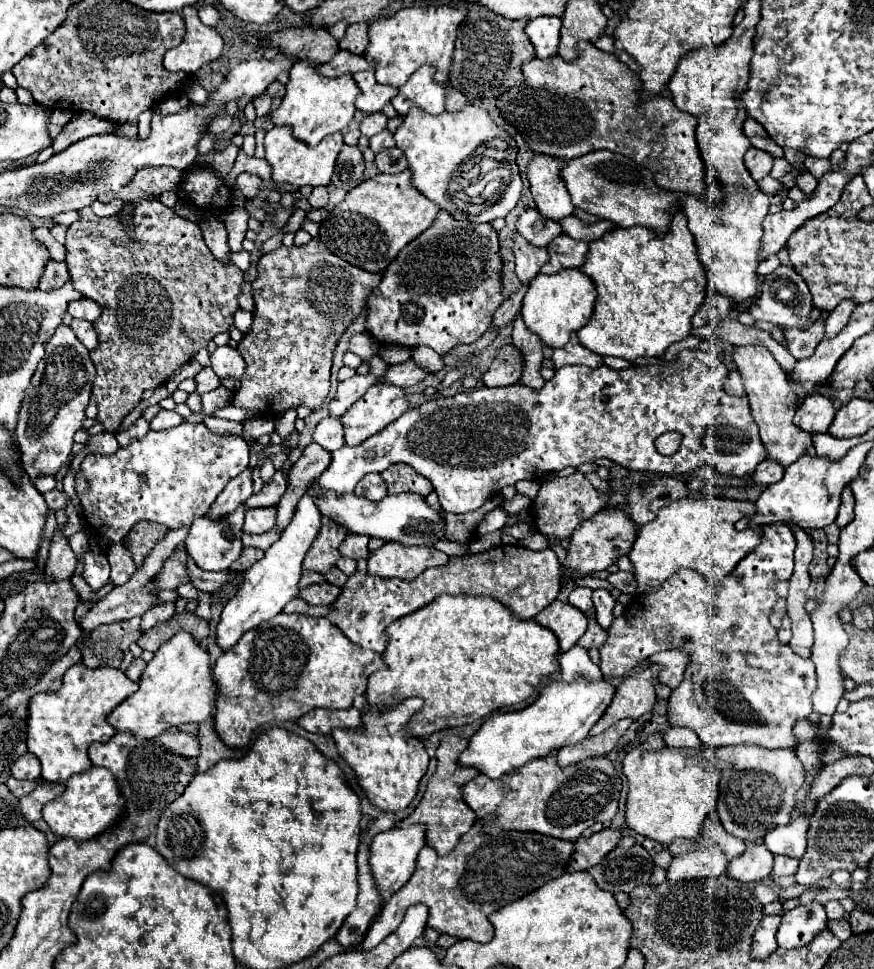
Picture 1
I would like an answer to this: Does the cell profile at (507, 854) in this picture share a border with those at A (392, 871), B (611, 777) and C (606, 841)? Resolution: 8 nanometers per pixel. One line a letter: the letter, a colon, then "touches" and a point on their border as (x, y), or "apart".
A: touches (410, 877)
B: touches (538, 832)
C: touches (573, 856)

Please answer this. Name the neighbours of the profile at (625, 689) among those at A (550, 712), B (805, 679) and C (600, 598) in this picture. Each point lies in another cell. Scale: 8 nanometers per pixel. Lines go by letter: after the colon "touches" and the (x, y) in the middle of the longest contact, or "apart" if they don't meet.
A: touches (605, 711)
B: touches (633, 670)
C: apart

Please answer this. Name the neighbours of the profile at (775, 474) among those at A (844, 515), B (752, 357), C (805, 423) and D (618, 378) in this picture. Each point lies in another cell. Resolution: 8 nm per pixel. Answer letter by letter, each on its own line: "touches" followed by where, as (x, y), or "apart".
A: apart
B: touches (777, 461)
C: apart
D: touches (758, 465)

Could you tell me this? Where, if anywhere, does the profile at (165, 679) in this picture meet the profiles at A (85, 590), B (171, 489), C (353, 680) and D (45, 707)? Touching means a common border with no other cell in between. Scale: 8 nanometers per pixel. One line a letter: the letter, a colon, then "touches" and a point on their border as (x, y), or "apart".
A: apart
B: apart
C: touches (218, 688)
D: touches (117, 706)

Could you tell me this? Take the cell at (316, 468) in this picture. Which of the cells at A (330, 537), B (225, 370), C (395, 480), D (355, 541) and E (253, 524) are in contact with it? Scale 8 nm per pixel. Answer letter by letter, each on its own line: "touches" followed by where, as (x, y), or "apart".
A: apart
B: apart
C: apart
D: apart
E: touches (275, 517)

